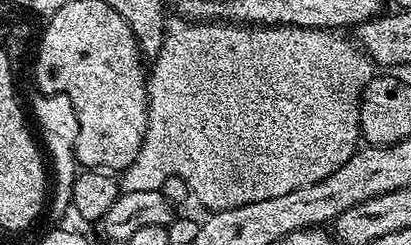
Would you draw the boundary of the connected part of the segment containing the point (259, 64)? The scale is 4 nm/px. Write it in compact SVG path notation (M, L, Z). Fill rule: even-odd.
M185 24L185 25L182 25L182 27L183 27L183 28L182 28L182 30L177 30L177 31L175 31L175 32L174 32L174 34L173 34L173 31L172 31L172 32L169 32L169 33L166 33L166 36L165 36L165 43L164 43L164 44L163 44L163 48L162 48L162 49L161 49L161 51L160 51L160 52L159 52L159 53L158 53L158 54L157 54L157 56L156 56L156 58L154 58L154 59L152 59L152 62L151 62L151 69L150 69L150 70L149 70L149 71L148 71L148 74L147 74L147 93L148 93L148 95L149 95L149 115L148 115L148 116L147 116L147 124L146 124L146 125L145 125L145 139L144 139L144 140L143 140L143 144L142 144L142 145L141 145L141 147L140 147L140 148L139 148L139 156L135 156L135 160L134 160L134 161L133 161L133 162L132 162L132 163L131 163L131 165L129 165L129 166L128 166L128 168L127 168L127 169L125 169L125 170L124 170L124 171L123 171L123 173L122 173L122 174L121 174L121 175L120 175L120 178L119 178L119 186L120 186L120 189L121 189L121 190L122 190L122 191L124 191L124 192L147 192L147 191L148 191L148 190L160 190L160 188L161 188L161 185L162 185L162 184L163 184L163 180L164 180L164 179L165 179L165 178L181 178L181 179L182 179L182 180L183 180L183 181L185 181L185 183L186 183L186 184L187 184L187 188L188 188L188 189L189 189L189 192L190 192L190 195L192 195L192 197L193 197L193 198L194 198L194 199L196 199L196 198L198 198L198 200L199 200L199 201L201 201L201 202L202 202L202 204L203 204L203 205L205 205L205 206L206 206L206 208L207 208L207 209L206 209L206 211L209 211L209 212L212 212L212 211L215 211L215 210L226 210L226 209L227 209L227 208L239 208L239 207L240 207L240 206L242 206L242 205L243 205L243 204L255 204L255 200L271 200L271 196L283 196L283 195L285 195L285 194L286 194L286 192L295 192L295 188L303 188L303 184L315 184L315 183L316 183L316 182L318 182L318 181L319 181L319 180L323 180L323 179L324 179L324 178L326 178L326 177L327 177L327 176L331 176L331 172L335 172L335 168L339 168L339 167L340 167L340 166L342 166L342 165L343 165L343 164L347 164L347 160L348 160L348 159L349 159L349 158L350 158L350 157L351 157L351 156L352 156L352 154L353 154L353 151L354 151L354 150L356 150L356 149L358 149L358 146L359 146L359 139L360 139L360 138L361 138L361 130L360 130L360 108L359 108L359 105L360 105L360 103L361 103L361 99L362 99L362 94L363 94L363 93L364 93L364 91L365 91L365 87L366 87L366 86L367 86L367 85L368 85L368 83L369 83L369 81L371 81L371 80L372 80L372 79L373 79L373 78L374 78L374 75L375 75L375 63L374 63L374 62L373 62L373 61L372 61L372 60L371 60L371 59L370 59L370 58L369 58L369 56L368 56L368 54L366 54L366 53L365 53L365 51L364 51L364 50L362 50L362 49L361 49L361 47L360 47L360 46L358 46L358 45L357 45L357 43L356 43L356 41L353 41L353 40L350 40L350 39L349 39L349 38L348 38L348 37L346 37L346 35L345 35L345 34L344 34L344 33L341 33L341 32L338 32L338 31L335 31L335 30L316 30L316 29L315 29L315 28L299 28L299 27L298 27L298 26L249 26L249 25L246 25L246 24Z

